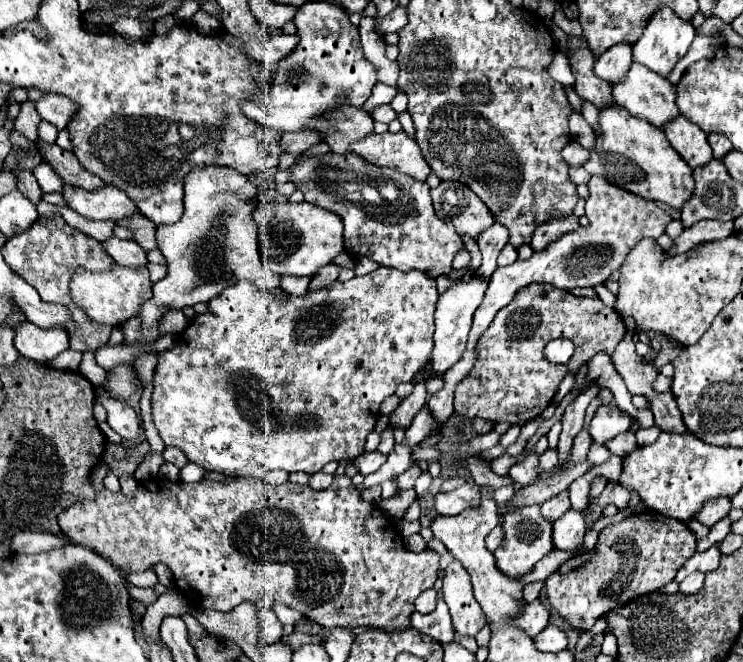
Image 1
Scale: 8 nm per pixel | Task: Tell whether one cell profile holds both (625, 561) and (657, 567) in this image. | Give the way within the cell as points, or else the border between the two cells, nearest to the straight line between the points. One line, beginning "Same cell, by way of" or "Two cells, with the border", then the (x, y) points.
Same cell, by way of (641, 561)

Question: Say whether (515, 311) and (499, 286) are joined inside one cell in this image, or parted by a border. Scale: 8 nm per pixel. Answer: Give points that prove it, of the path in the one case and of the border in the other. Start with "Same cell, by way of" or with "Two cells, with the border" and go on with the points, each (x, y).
Two cells, with the border (475, 348), (482, 332), (490, 326), (494, 316), (512, 302), (518, 290), (533, 283), (551, 284), (556, 288), (566, 290)

